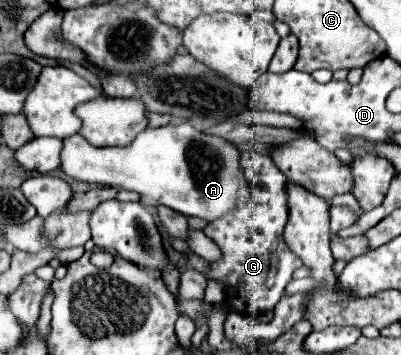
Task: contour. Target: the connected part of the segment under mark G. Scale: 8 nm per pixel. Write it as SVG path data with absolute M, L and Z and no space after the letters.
M243 152L241 156L245 178L251 186L251 198L245 204L237 204L227 216L209 222L205 226L205 234L221 248L223 258L215 264L209 264L209 276L227 284L229 294L229 308L241 310L241 304L251 304L255 310L265 312L273 310L275 304L281 300L285 286L291 280L291 274L301 266L301 260L283 244L283 228L289 220L289 208L287 208L287 178L279 168L275 168L275 162L269 156L259 156L257 152Z

